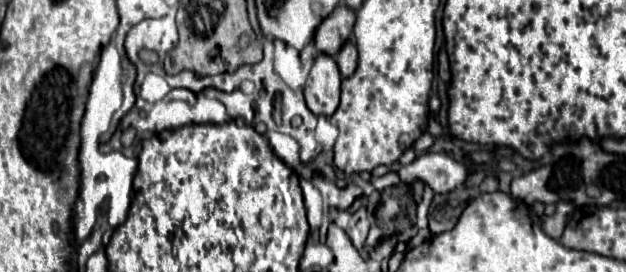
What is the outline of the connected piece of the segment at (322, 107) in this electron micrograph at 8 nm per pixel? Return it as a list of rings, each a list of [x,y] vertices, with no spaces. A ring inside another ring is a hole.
[[[320,54],[314,60],[304,86],[306,106],[316,116],[332,116],[340,106],[340,70],[332,56]]]

